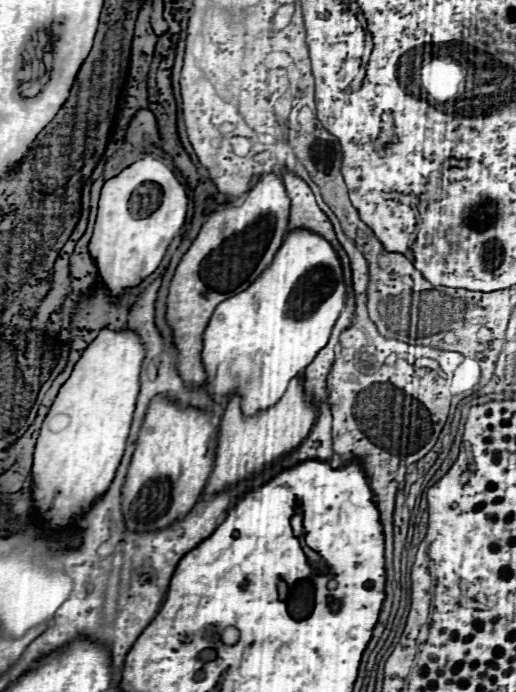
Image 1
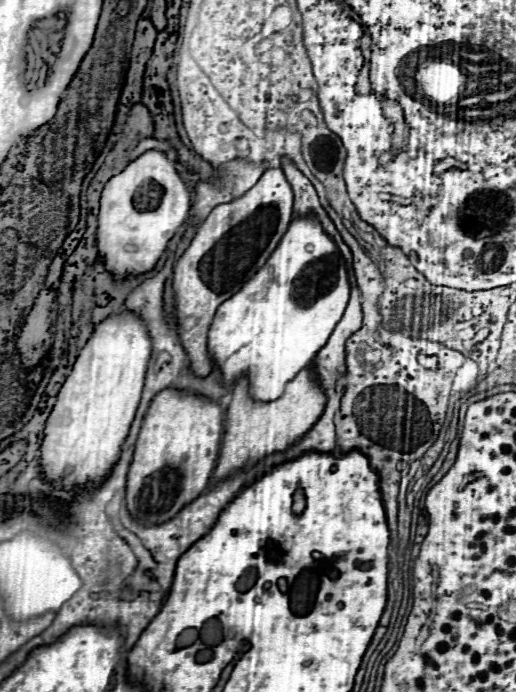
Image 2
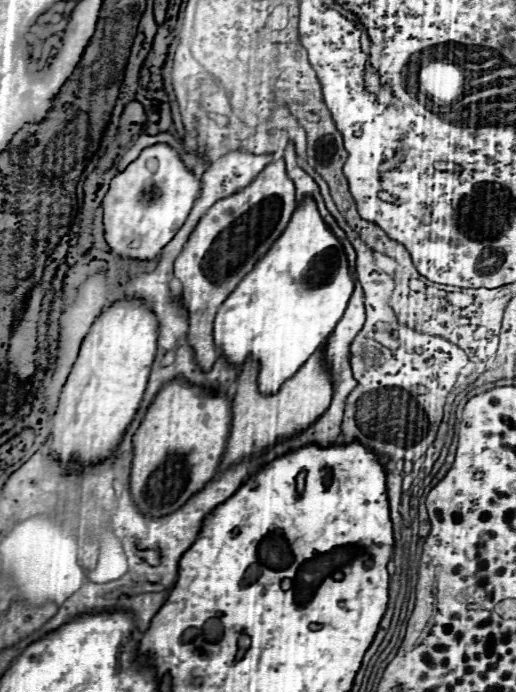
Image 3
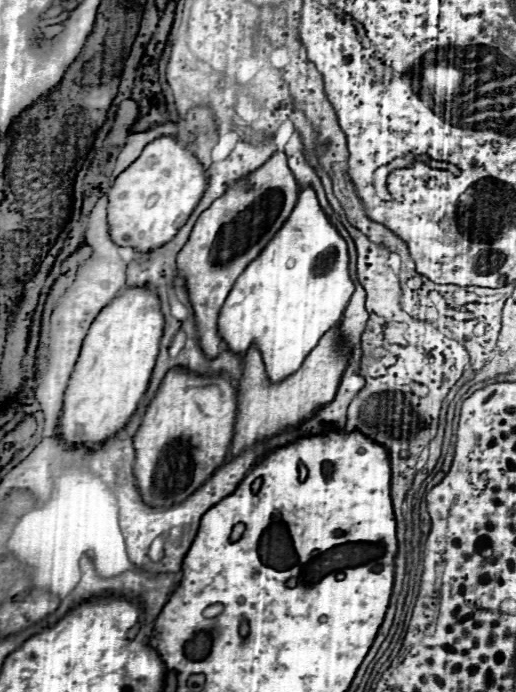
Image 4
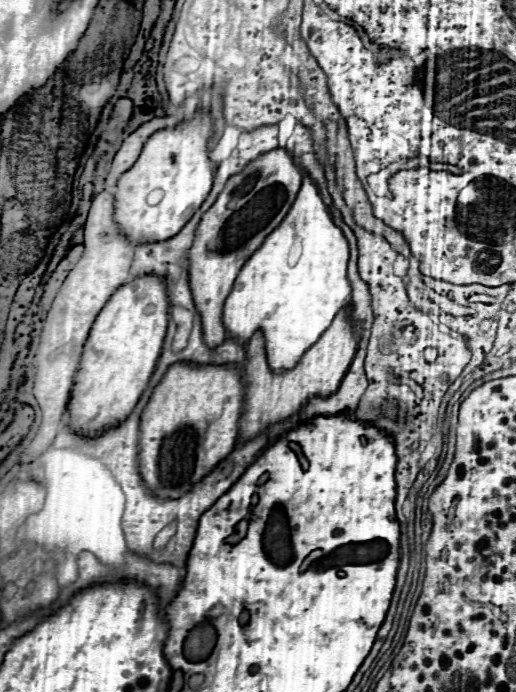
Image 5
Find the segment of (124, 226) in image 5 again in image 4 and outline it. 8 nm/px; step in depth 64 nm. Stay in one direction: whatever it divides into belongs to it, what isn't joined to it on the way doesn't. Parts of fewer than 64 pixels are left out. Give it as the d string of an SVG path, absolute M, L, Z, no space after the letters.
M156 138L150 142L138 160L134 160L112 184L108 192L108 230L112 240L120 244L120 248L134 248L134 252L148 254L150 250L160 248L160 244L166 244L176 236L176 232L186 224L192 210L200 202L204 190L206 190L206 172L202 170L200 162L194 158L192 152L186 152L184 146L180 146L174 138Z

